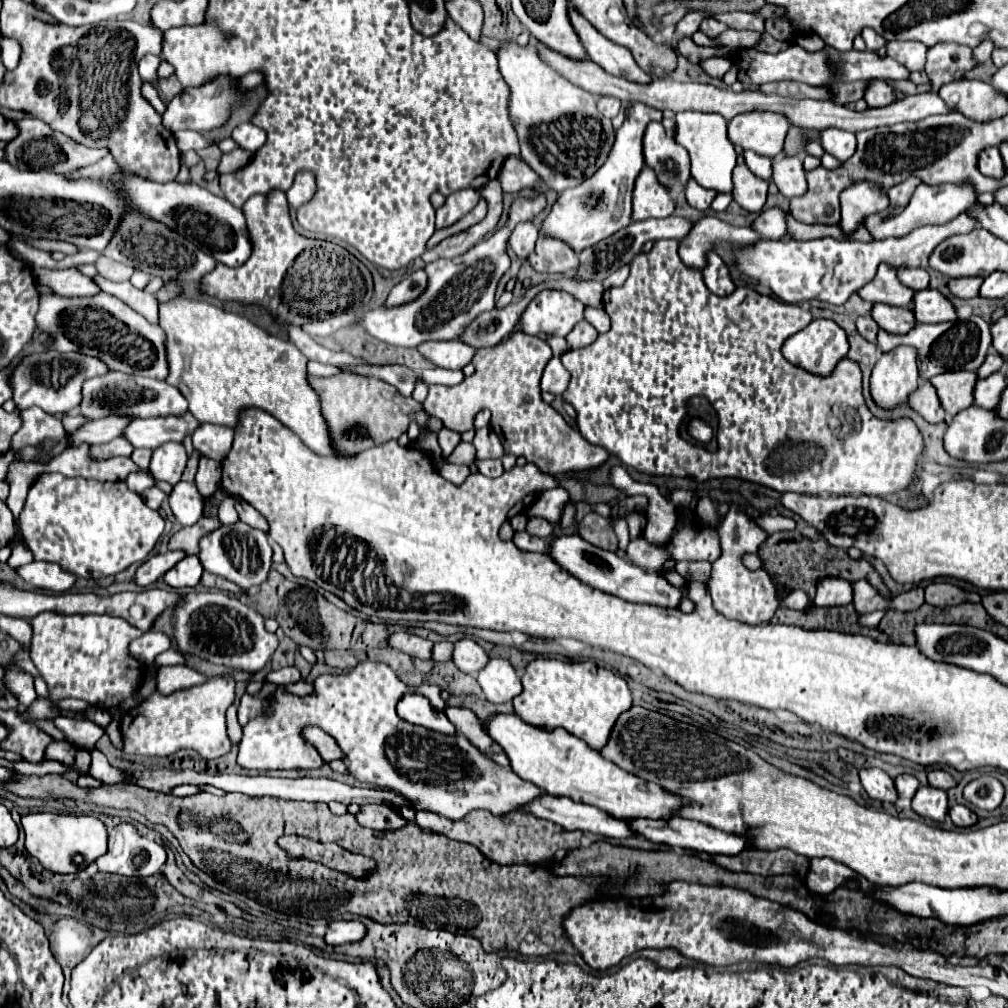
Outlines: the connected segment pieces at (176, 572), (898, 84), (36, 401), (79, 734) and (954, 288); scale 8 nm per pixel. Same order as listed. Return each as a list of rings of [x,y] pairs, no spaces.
[[[189,554],[185,556],[181,562],[177,562],[165,576],[165,584],[169,584],[171,588],[191,588],[197,586],[203,574],[203,566],[199,562],[197,556]]]
[[[885,80],[889,86],[893,86],[895,90],[899,90],[901,94],[919,94],[919,92],[927,92],[927,90],[931,90],[931,86],[929,84],[921,84],[921,86],[917,86],[917,84],[913,84],[913,82],[909,82],[909,80]]]
[[[49,350],[47,354],[33,354],[19,362],[15,368],[15,378],[11,378],[13,384],[13,400],[19,410],[39,406],[47,414],[55,412],[69,412],[81,404],[81,386],[85,380],[101,376],[111,372],[105,362],[93,356],[85,356],[79,352],[57,352]]]
[[[59,716],[55,720],[55,726],[65,734],[65,740],[75,748],[93,750],[95,742],[103,736],[103,728],[87,720],[73,720],[67,716]]]
[[[975,276],[975,278],[951,278],[949,280],[949,290],[959,296],[959,298],[975,298],[979,296],[979,288],[983,284],[983,278]]]

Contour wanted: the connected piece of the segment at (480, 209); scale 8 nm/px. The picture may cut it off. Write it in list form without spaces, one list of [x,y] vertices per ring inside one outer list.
[[[481,198],[481,200],[479,200],[479,204],[477,204],[471,212],[463,216],[461,220],[457,220],[455,224],[451,224],[451,226],[447,226],[447,228],[435,230],[435,232],[433,232],[433,236],[427,240],[427,250],[429,250],[429,248],[433,248],[433,246],[437,246],[441,240],[445,240],[445,238],[449,238],[449,236],[453,236],[453,234],[457,234],[457,232],[466,230],[473,224],[480,222],[486,214],[487,202],[485,202],[485,198]]]

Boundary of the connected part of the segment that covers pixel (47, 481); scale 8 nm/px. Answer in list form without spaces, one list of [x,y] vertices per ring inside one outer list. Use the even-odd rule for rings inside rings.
[[[41,474],[29,488],[19,528],[35,560],[55,562],[75,576],[97,580],[113,576],[133,562],[143,562],[163,534],[165,522],[125,482],[117,490],[113,482]]]

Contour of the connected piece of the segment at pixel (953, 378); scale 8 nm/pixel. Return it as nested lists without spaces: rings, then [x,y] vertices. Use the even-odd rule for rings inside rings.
[[[947,372],[947,374],[937,374],[931,378],[933,386],[937,388],[941,406],[949,414],[959,414],[959,410],[965,410],[967,406],[973,404],[973,388],[977,382],[975,372]]]

